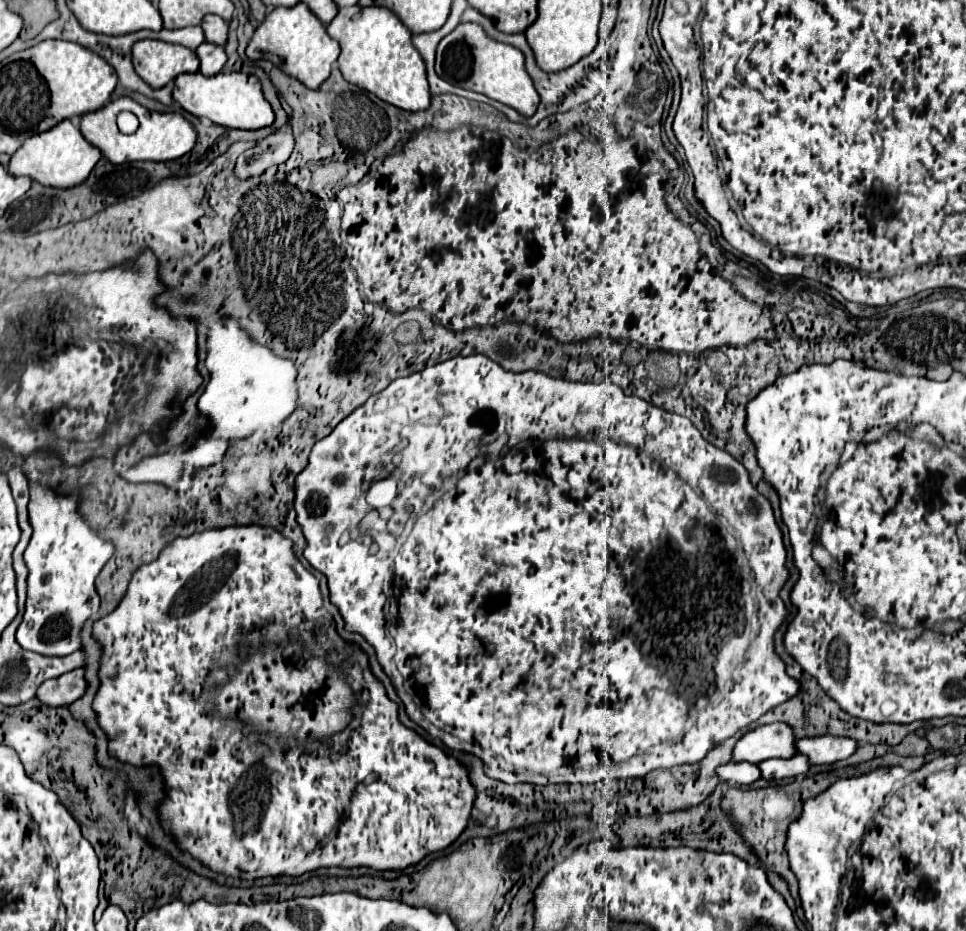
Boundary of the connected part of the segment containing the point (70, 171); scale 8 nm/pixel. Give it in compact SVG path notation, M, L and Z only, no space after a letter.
M62 120L62 122L58 122L56 128L36 134L32 138L26 138L24 144L20 146L20 150L16 150L16 154L12 154L12 158L8 162L8 172L12 176L34 178L34 182L44 184L44 186L72 188L72 186L78 186L80 182L84 182L84 178L88 178L90 170L94 168L94 164L100 158L102 158L100 150L96 146L92 146L90 142L86 142L84 136L80 134L80 130L76 126L72 126L70 120Z

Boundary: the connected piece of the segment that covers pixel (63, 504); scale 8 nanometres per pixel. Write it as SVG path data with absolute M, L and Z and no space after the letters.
M30 483L28 515L34 534L24 552L28 564L28 598L26 612L16 630L16 640L24 650L42 656L68 656L80 650L80 630L94 612L98 612L100 598L94 590L94 580L114 546L84 522L76 512L78 500L60 496L44 486Z

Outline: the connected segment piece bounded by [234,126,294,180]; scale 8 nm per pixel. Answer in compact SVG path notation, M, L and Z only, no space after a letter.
M286 126L284 130L278 130L272 136L266 136L264 140L260 140L254 148L244 150L236 160L234 176L238 180L260 176L270 166L286 162L292 154L292 148L294 148L294 138L290 132L290 126Z

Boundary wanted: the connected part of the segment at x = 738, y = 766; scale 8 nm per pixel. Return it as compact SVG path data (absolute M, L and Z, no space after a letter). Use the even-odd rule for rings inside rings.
M728 762L724 766L718 766L716 774L722 782L728 782L732 786L746 786L760 778L758 766L748 762Z

